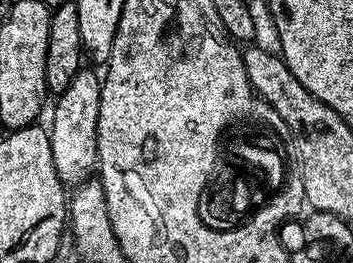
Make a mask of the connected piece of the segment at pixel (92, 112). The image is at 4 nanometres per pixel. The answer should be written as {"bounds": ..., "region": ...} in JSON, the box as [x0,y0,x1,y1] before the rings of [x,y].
{"bounds":[49,68,101,186],"region":[[[82,68],[77,71],[71,84],[58,95],[53,110],[53,124],[49,126],[52,140],[52,159],[55,160],[56,174],[67,186],[77,186],[86,181],[96,169],[97,130],[99,100],[101,99],[100,77]]]}

